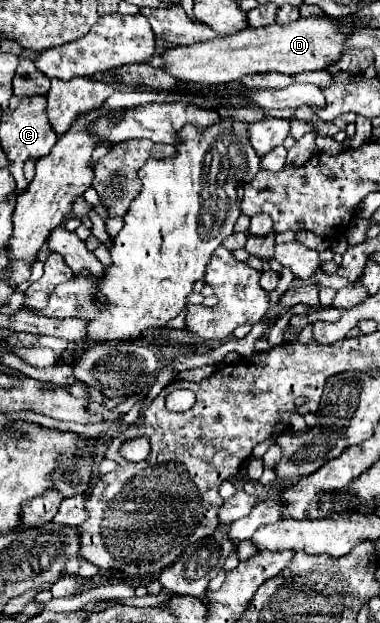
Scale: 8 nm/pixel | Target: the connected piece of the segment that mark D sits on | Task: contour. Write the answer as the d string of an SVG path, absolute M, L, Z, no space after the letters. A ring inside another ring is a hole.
M298 19L288 25L268 25L268 27L248 27L236 35L220 37L192 47L168 47L162 51L162 69L174 75L180 83L192 83L196 87L218 87L226 83L240 81L244 75L278 71L286 75L296 75L302 71L318 71L328 63L336 61L344 49L344 35L336 31L336 23L330 19Z

